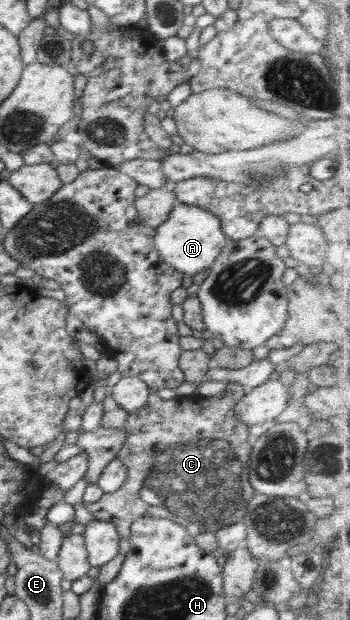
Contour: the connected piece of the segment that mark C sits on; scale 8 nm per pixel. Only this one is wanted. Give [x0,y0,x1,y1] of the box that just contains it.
[84,383,257,555]

